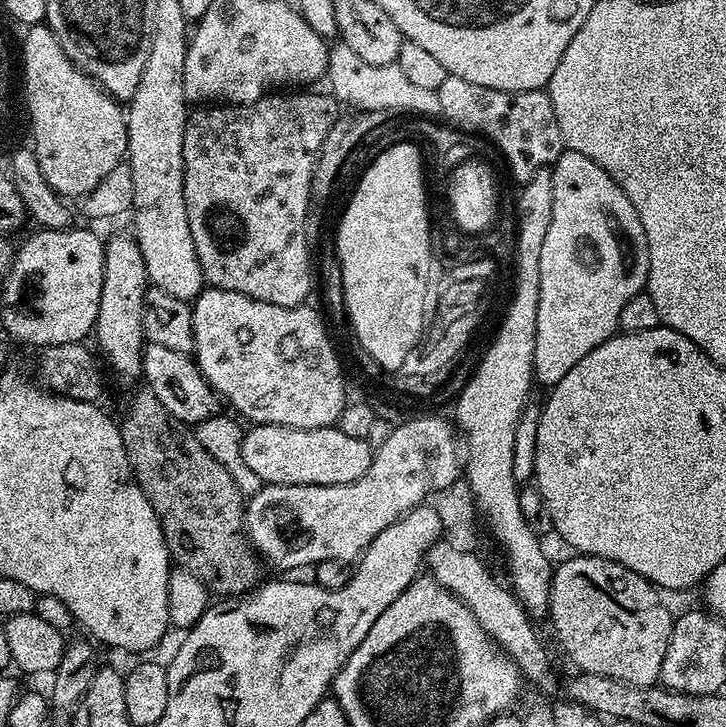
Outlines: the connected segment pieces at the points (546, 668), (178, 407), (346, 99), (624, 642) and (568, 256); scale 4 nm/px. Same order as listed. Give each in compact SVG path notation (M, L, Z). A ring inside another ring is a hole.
M439 540L435 542L428 549L425 555L425 563L430 566L429 573L436 583L442 585L448 592L452 592L455 596L463 602L468 609L474 613L478 624L482 626L482 630L486 630L489 637L491 637L497 645L501 647L501 651L505 655L509 655L520 670L521 677L528 683L528 681L539 690L540 693L546 695L543 697L552 698L548 696L554 696L557 694L559 688L561 691L561 684L558 684L557 676L552 672L552 664L548 656L548 652L545 646L540 642L532 624L533 621L524 607L516 600L516 596L513 595L511 589L501 583L495 582L491 574L486 570L483 562L478 558L477 553L462 552L451 546L447 540Z
M145 343L140 370L146 388L152 391L159 402L166 406L166 410L181 423L195 426L221 411L220 397L216 395L210 382L206 382L195 359L189 353L169 350L167 346Z
M342 42L333 43L328 49L327 80L329 86L332 87L331 95L341 105L349 104L357 113L368 111L384 111L389 114L417 112L415 114L417 117L432 118L440 111L438 94L434 90L413 86L396 63L386 66L370 66L370 62L358 58L358 54L354 54L354 50L350 50L350 46L346 46Z
M572 554L569 560L555 565L550 586L548 616L564 652L577 664L580 672L609 676L637 684L639 688L655 685L660 679L662 658L670 646L674 612L664 605L661 589L634 570L601 556Z
M564 151L550 168L554 198L550 206L550 226L542 238L542 258L538 262L540 297L534 334L532 374L537 385L551 386L562 382L570 369L578 366L594 346L617 335L622 306L640 292L648 282L648 243L646 230L638 222L638 210L630 206L630 198L586 154Z

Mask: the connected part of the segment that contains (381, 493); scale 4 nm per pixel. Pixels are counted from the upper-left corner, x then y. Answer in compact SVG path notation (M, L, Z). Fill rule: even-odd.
M420 416L417 420L408 420L405 424L400 425L396 424L391 429L389 437L373 451L372 465L366 470L366 474L362 474L362 478L358 478L354 482L346 482L345 484L264 484L256 493L249 495L246 500L247 515L249 517L256 516L254 547L260 555L260 559L267 562L272 568L273 566L276 568L304 568L307 564L308 567L315 566L318 562L326 562L327 560L349 562L348 560L353 559L352 561L355 561L368 547L369 542L378 534L382 534L382 530L386 530L386 526L390 526L395 520L405 516L410 509L420 507L433 492L444 490L456 480L461 479L462 452L458 447L458 436L453 425L449 421L448 424L440 416Z

